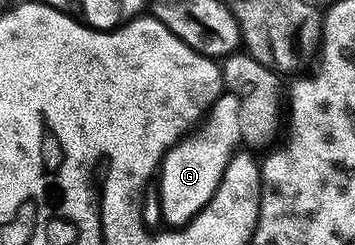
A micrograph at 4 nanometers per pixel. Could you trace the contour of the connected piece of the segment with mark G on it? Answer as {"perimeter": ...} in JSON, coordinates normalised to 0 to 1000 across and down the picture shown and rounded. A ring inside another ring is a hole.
{"perimeter":[[[637,371],[594,429],[561,510],[499,576],[454,657],[456,849],[476,902],[518,910],[521,890],[541,882],[563,837],[608,788],[637,682],[679,584],[670,396]]]}

